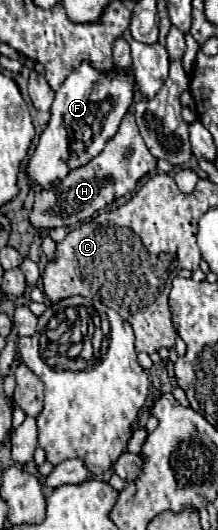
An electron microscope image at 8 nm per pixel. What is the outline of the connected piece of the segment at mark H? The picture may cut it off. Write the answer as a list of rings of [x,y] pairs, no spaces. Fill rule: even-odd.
[[[127,113],[119,125],[119,131],[115,133],[113,139],[107,141],[105,149],[89,165],[71,171],[57,187],[57,191],[45,191],[41,187],[35,187],[35,205],[29,221],[37,229],[53,229],[63,225],[75,227],[81,221],[89,221],[99,209],[109,205],[113,199],[133,191],[137,181],[145,173],[155,171],[155,167],[157,159],[145,147],[135,125],[133,113]]]

